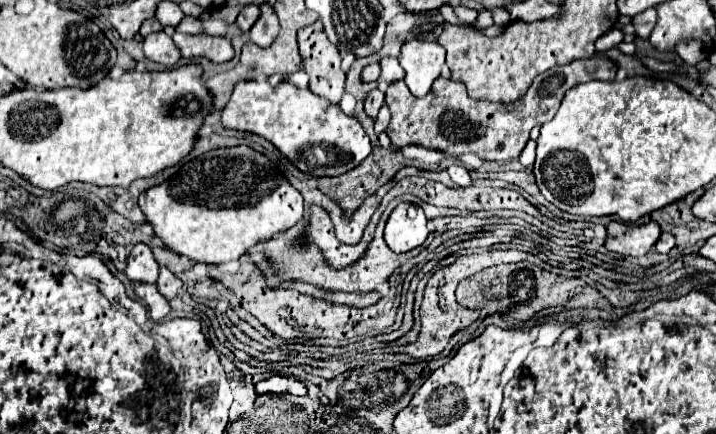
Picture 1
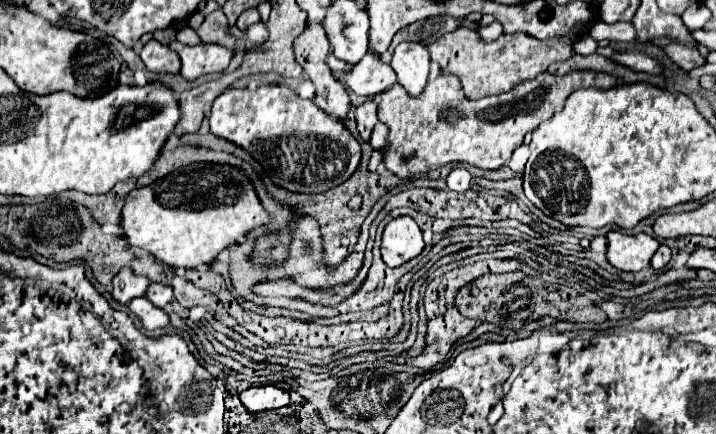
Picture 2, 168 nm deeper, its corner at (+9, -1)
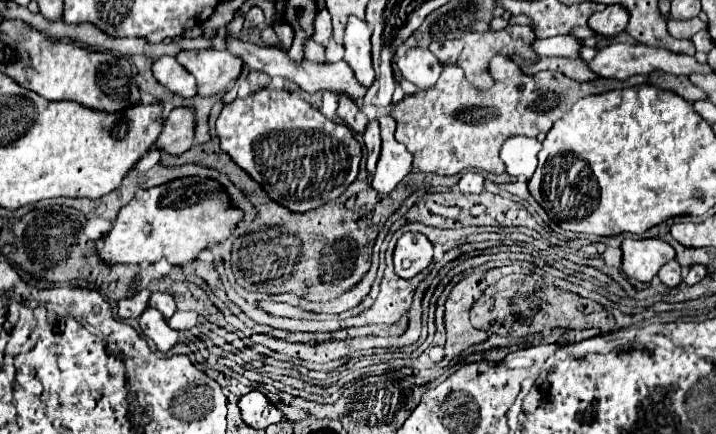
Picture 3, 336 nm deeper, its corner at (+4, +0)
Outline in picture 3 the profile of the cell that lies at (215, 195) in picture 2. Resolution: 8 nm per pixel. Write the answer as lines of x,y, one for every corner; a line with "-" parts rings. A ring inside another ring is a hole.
181,177
151,189
141,189
135,193
133,201
125,205
125,209
119,211
117,221
113,223
113,229
103,239
103,249
99,251
99,257
107,265
115,263
157,263
159,259
167,259
171,265
187,265
197,259
201,251
205,251
209,245
217,245
225,241
233,231
237,229
237,223
243,219
243,211
231,203
231,197
223,185
219,185
215,179
207,177

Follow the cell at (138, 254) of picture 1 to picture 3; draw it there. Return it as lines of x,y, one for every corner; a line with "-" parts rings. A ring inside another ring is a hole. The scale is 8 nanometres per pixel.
141,289
141,291
137,291
131,297
119,299
117,301
117,305
119,305
119,317
123,317
123,319
127,319
127,317
137,319
141,315
141,311
145,311
149,297
151,297
151,291
149,289

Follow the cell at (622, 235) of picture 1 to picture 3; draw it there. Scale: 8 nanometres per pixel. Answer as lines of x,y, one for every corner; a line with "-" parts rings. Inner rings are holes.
625,239
621,243
621,269
629,279
649,283
657,271
675,257
675,249
663,239

